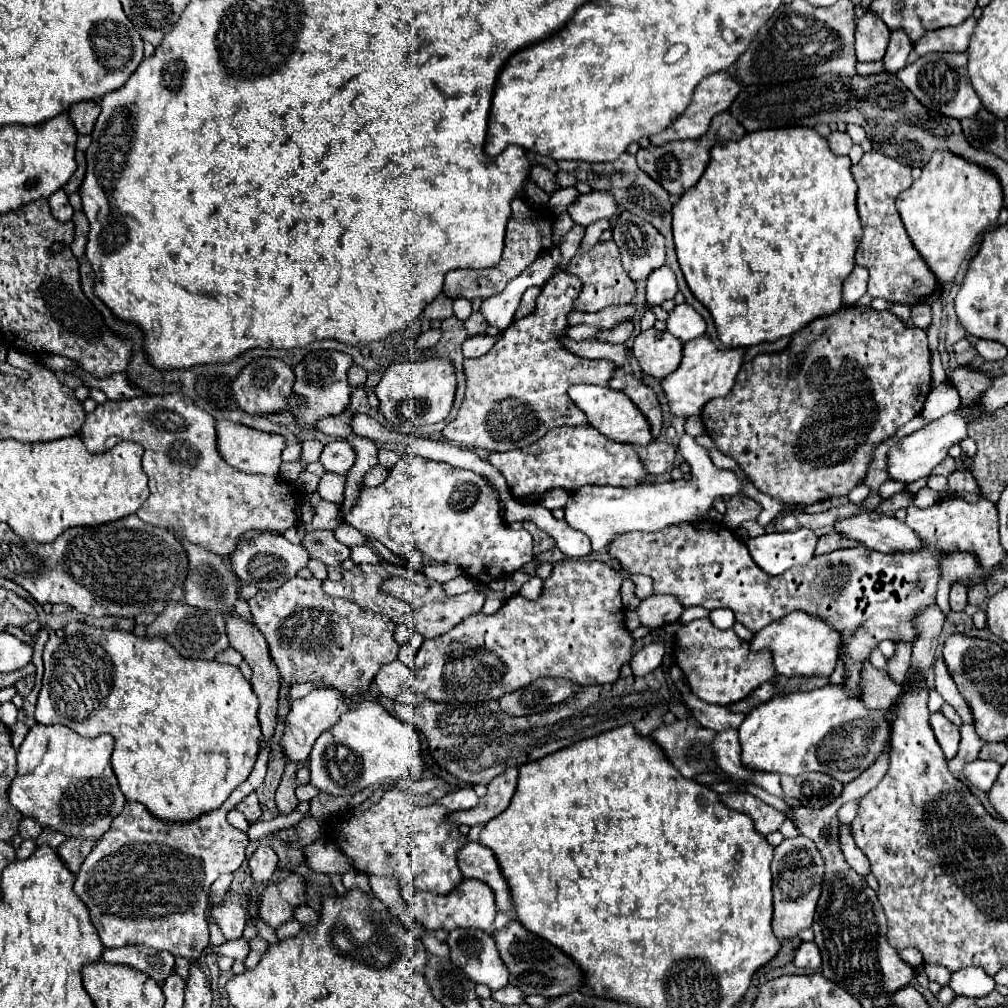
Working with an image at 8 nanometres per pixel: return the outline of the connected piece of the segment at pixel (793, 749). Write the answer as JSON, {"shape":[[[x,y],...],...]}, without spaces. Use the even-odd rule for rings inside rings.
{"shape":[[[825,685],[821,689],[777,695],[767,703],[755,707],[745,721],[741,723],[739,741],[741,741],[741,761],[745,767],[755,771],[775,771],[781,775],[801,775],[805,771],[821,771],[831,775],[841,783],[849,783],[855,775],[861,775],[883,755],[883,745],[889,739],[891,725],[885,711],[867,709],[861,697],[849,697],[845,685]]]}

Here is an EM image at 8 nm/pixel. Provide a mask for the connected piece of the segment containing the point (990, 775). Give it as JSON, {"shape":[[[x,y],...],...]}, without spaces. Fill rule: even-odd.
{"shape":[[[977,759],[977,761],[971,761],[967,763],[967,767],[963,769],[965,777],[981,791],[989,791],[993,787],[993,783],[997,781],[997,775],[999,775],[999,769],[1001,765],[997,761],[983,761],[983,759]]]}

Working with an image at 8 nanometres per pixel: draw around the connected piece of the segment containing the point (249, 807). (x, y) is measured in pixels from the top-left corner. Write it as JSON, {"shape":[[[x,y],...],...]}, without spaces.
{"shape":[[[251,793],[251,795],[249,795],[245,801],[241,801],[235,809],[241,811],[241,813],[247,817],[247,821],[255,821],[255,819],[261,815],[261,805],[259,805],[255,793]]]}

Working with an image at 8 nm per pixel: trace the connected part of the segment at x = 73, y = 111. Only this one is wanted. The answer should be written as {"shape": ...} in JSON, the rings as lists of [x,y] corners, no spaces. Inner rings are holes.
{"shape":[[[85,101],[85,103],[79,103],[79,105],[73,105],[69,109],[69,115],[73,119],[73,125],[77,127],[79,135],[87,135],[93,131],[93,125],[99,117],[99,103],[97,101]]]}

